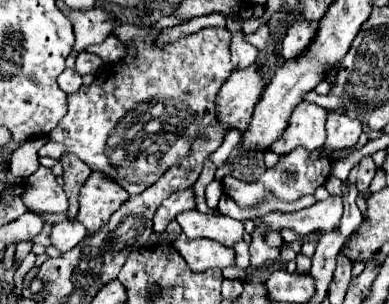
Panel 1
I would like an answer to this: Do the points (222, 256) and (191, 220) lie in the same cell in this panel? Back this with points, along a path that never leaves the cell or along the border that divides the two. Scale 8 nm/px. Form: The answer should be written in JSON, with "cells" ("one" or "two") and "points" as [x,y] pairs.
{"cells":"two","points":[[183,232],[188,239],[196,240],[197,238],[205,237],[209,240],[216,240],[226,247],[233,247]]}

